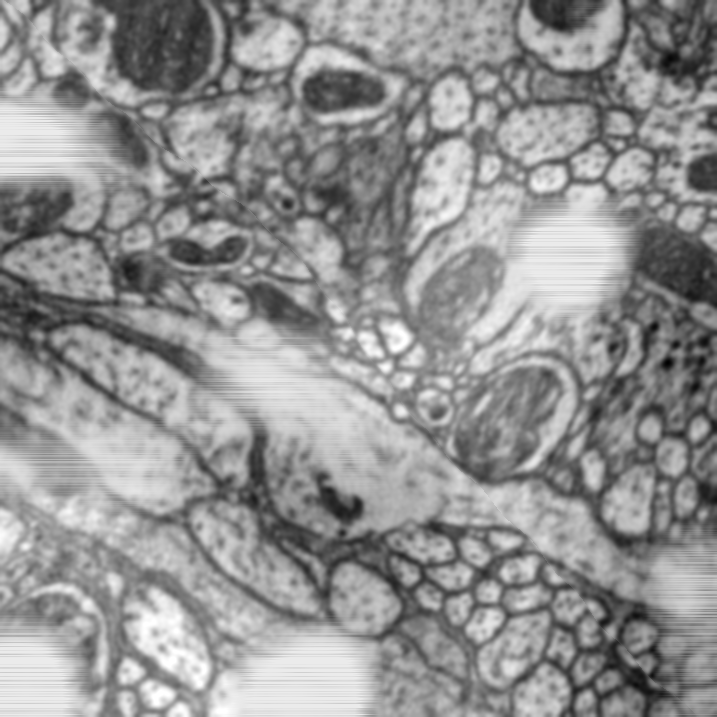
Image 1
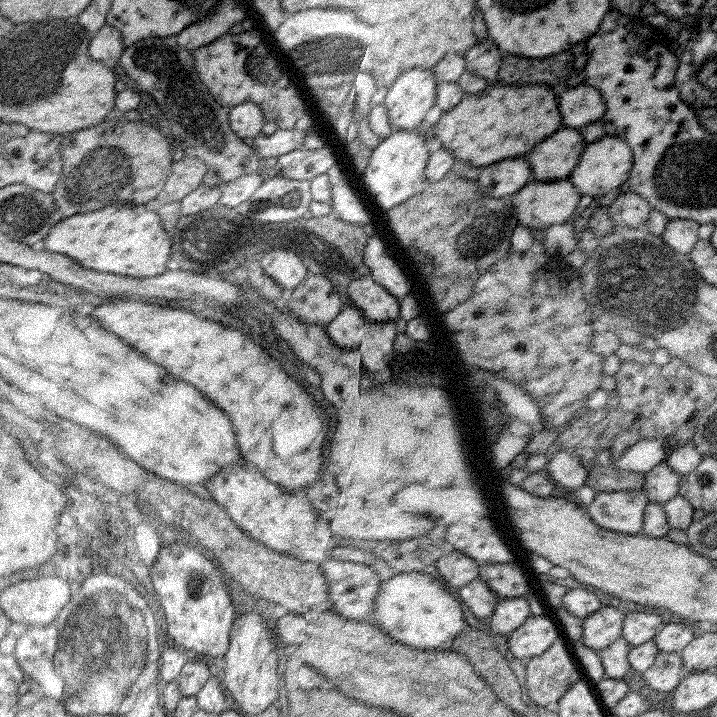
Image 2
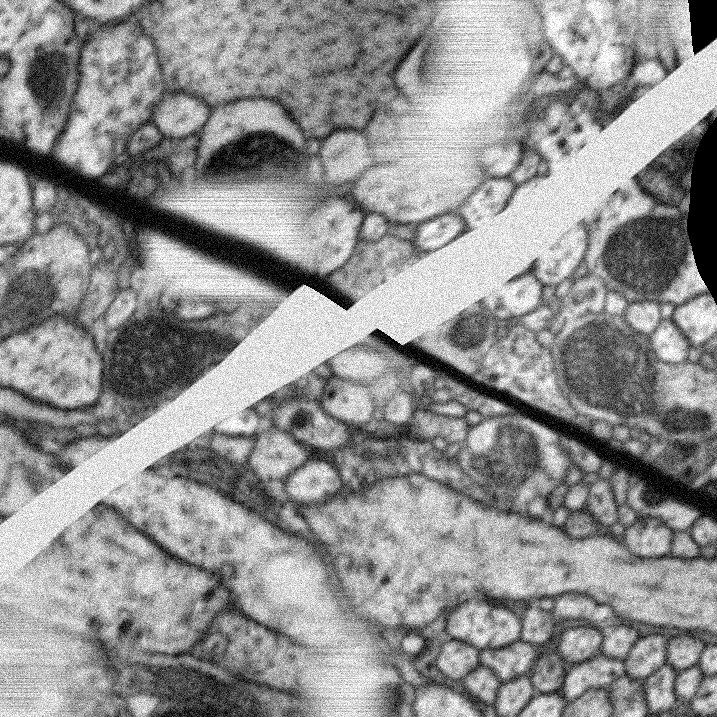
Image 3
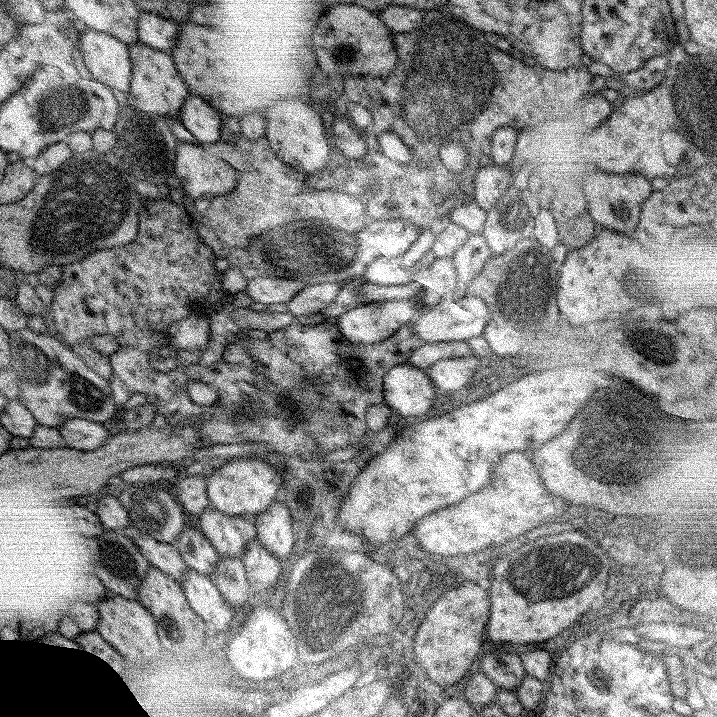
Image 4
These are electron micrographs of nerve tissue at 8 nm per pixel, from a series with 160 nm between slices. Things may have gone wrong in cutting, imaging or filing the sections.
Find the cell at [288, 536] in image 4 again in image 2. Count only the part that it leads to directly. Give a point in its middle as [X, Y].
[457, 569]

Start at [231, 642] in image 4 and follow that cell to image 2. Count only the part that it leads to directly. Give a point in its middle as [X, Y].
[418, 612]

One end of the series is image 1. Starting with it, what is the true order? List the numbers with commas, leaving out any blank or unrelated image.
1, 2, 3, 4

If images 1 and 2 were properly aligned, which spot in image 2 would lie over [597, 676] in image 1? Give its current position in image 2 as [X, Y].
[622, 703]

